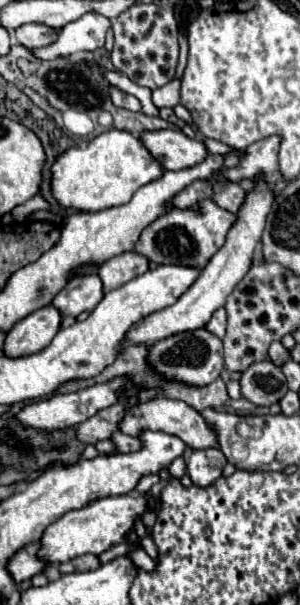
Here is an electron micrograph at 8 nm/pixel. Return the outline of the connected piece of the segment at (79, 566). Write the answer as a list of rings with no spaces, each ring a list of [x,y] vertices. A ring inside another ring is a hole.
[[[84,554],[78,558],[72,558],[68,562],[60,564],[60,574],[70,574],[70,572],[86,572],[86,570],[96,570],[100,566],[98,556],[94,554]]]

